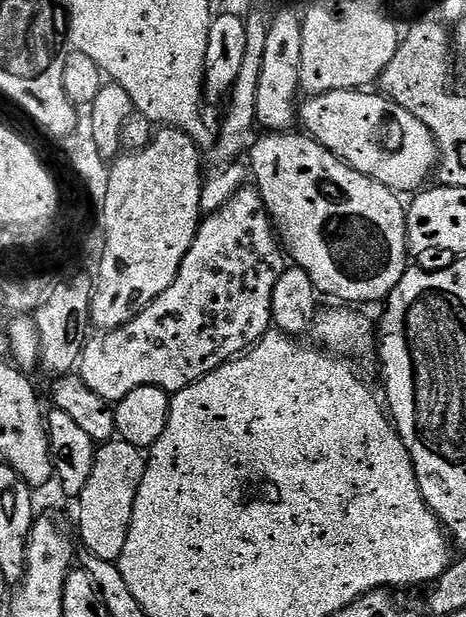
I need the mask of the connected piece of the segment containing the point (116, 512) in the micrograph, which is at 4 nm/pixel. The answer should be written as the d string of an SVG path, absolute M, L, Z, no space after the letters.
M116 438L96 447L93 474L89 474L89 482L85 482L85 490L81 490L77 504L79 536L97 559L118 562L121 558L133 522L133 502L137 502L137 490L146 469L147 456L129 442Z

